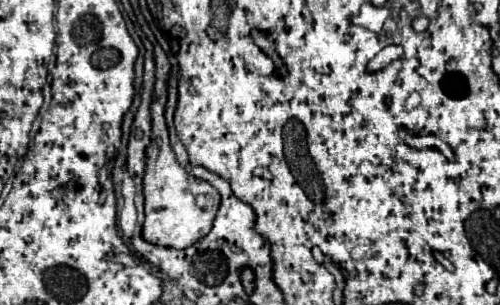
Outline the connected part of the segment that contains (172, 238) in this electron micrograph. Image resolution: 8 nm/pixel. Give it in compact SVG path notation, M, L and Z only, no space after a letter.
M155 54L155 86L153 86L153 100L151 100L151 146L147 146L147 166L143 176L143 196L145 196L145 222L143 222L143 238L157 246L167 248L187 248L195 244L199 238L207 236L213 226L217 208L219 208L219 192L207 184L191 176L185 168L179 166L175 160L173 148L169 144L169 132L165 126L165 102L167 102L167 76L169 76L169 60L165 54Z

